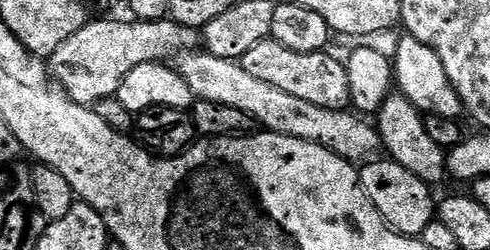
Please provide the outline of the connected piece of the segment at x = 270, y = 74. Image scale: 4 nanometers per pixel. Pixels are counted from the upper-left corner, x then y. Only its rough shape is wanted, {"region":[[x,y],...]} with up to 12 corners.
{"region":[[274,39],[242,67],[320,109],[351,106],[345,62],[329,50],[292,53]]}

